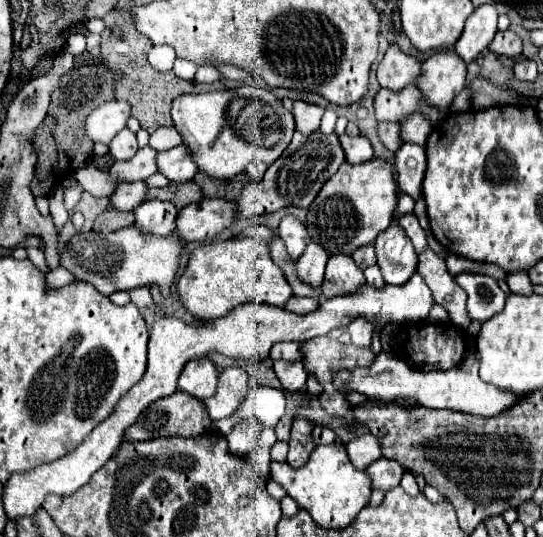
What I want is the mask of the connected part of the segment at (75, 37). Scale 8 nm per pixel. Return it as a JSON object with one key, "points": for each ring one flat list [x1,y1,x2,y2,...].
{"points":[[73,33,73,35,67,39,65,51,71,51,73,55,81,55,81,53,85,51,85,35,81,35,81,33]]}

